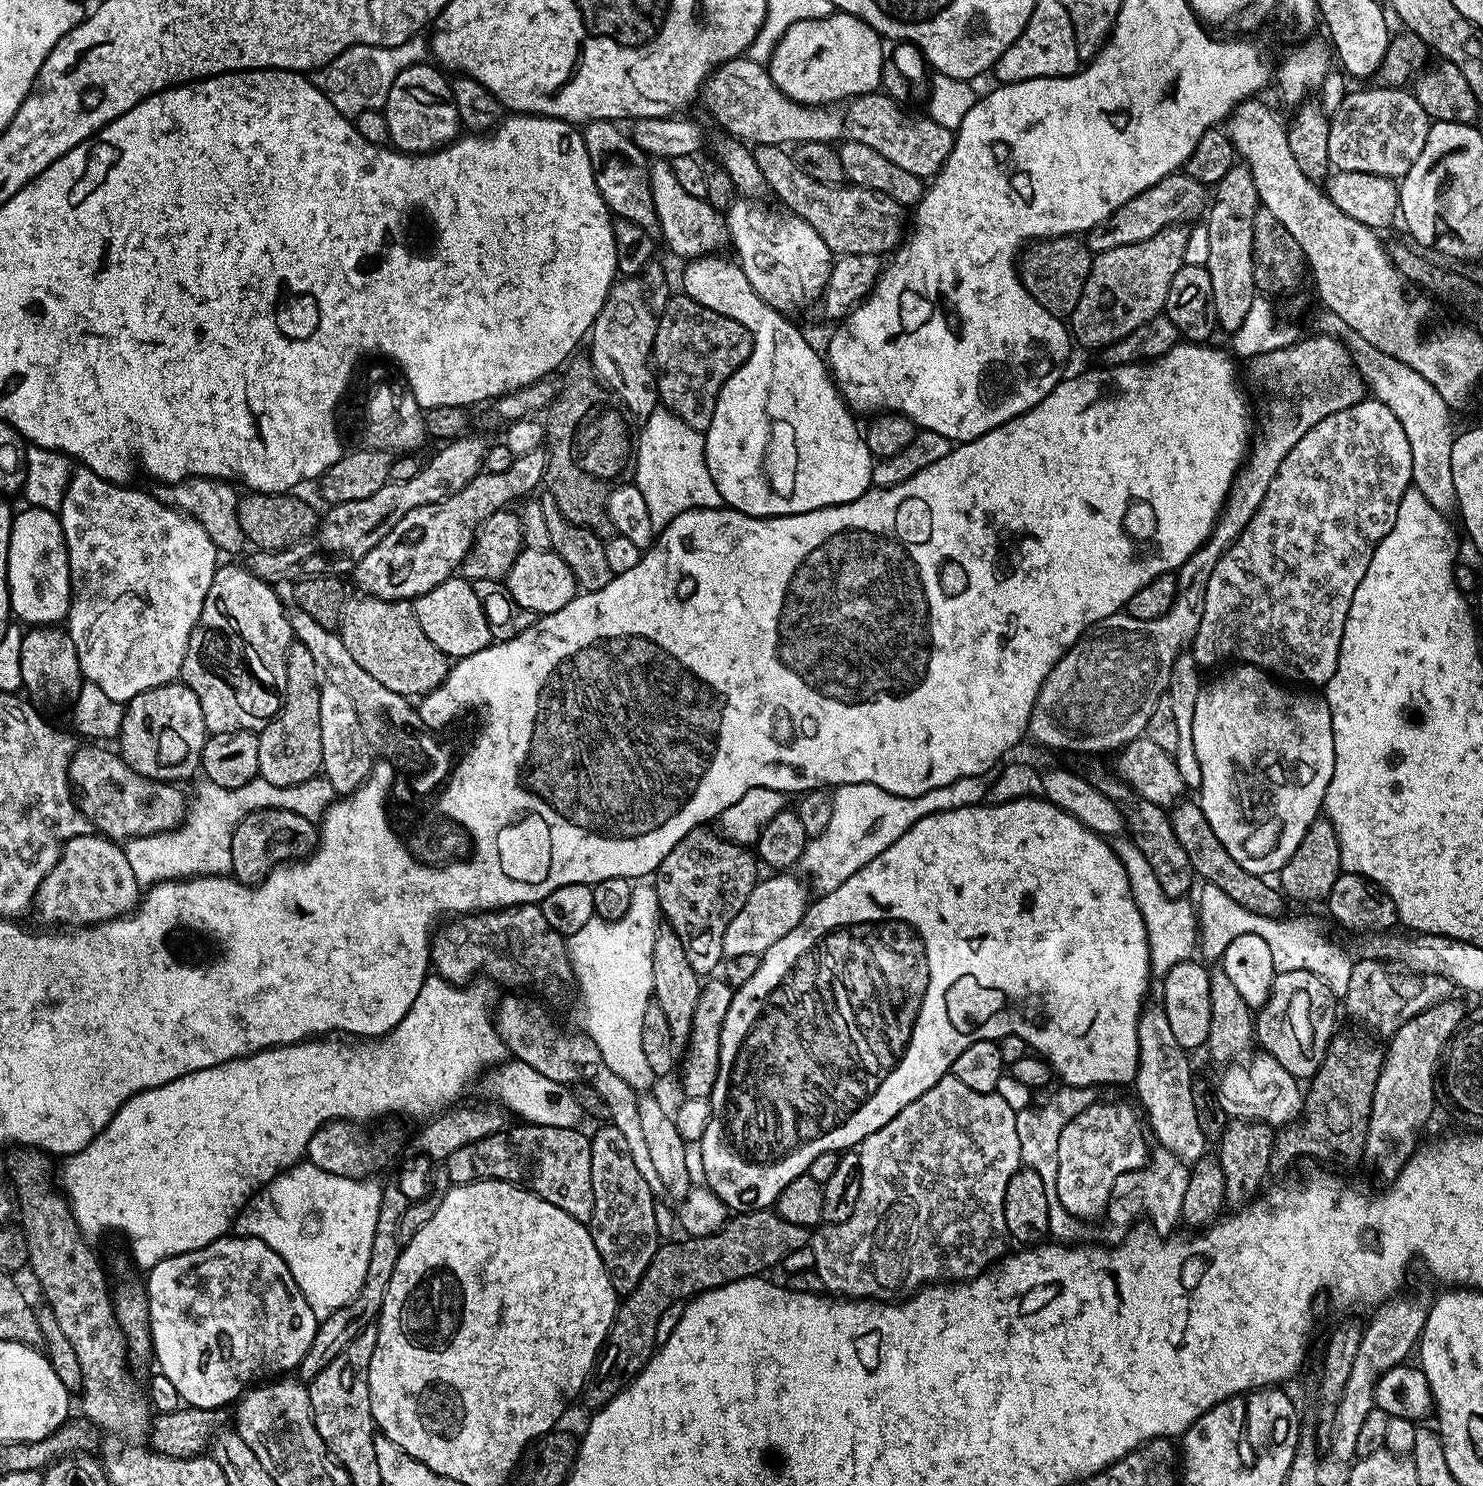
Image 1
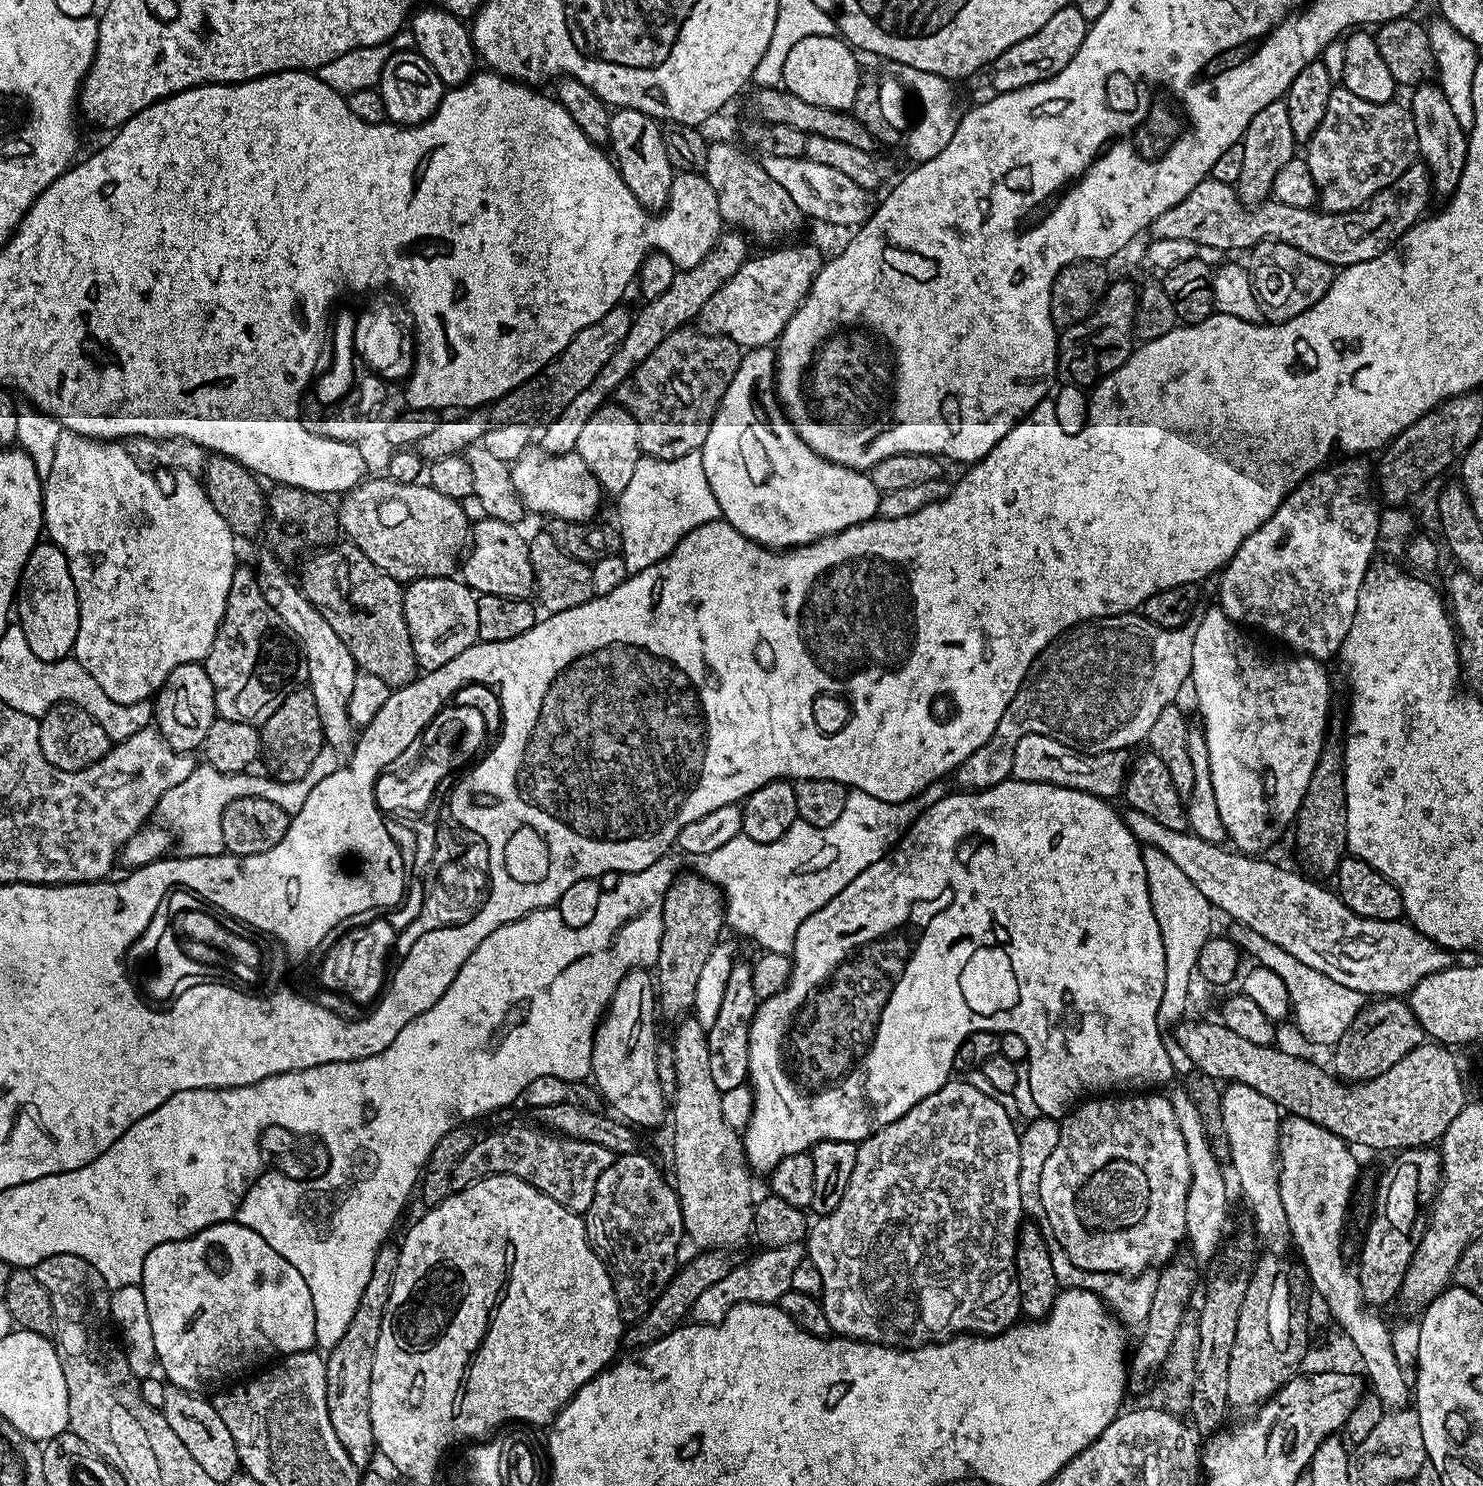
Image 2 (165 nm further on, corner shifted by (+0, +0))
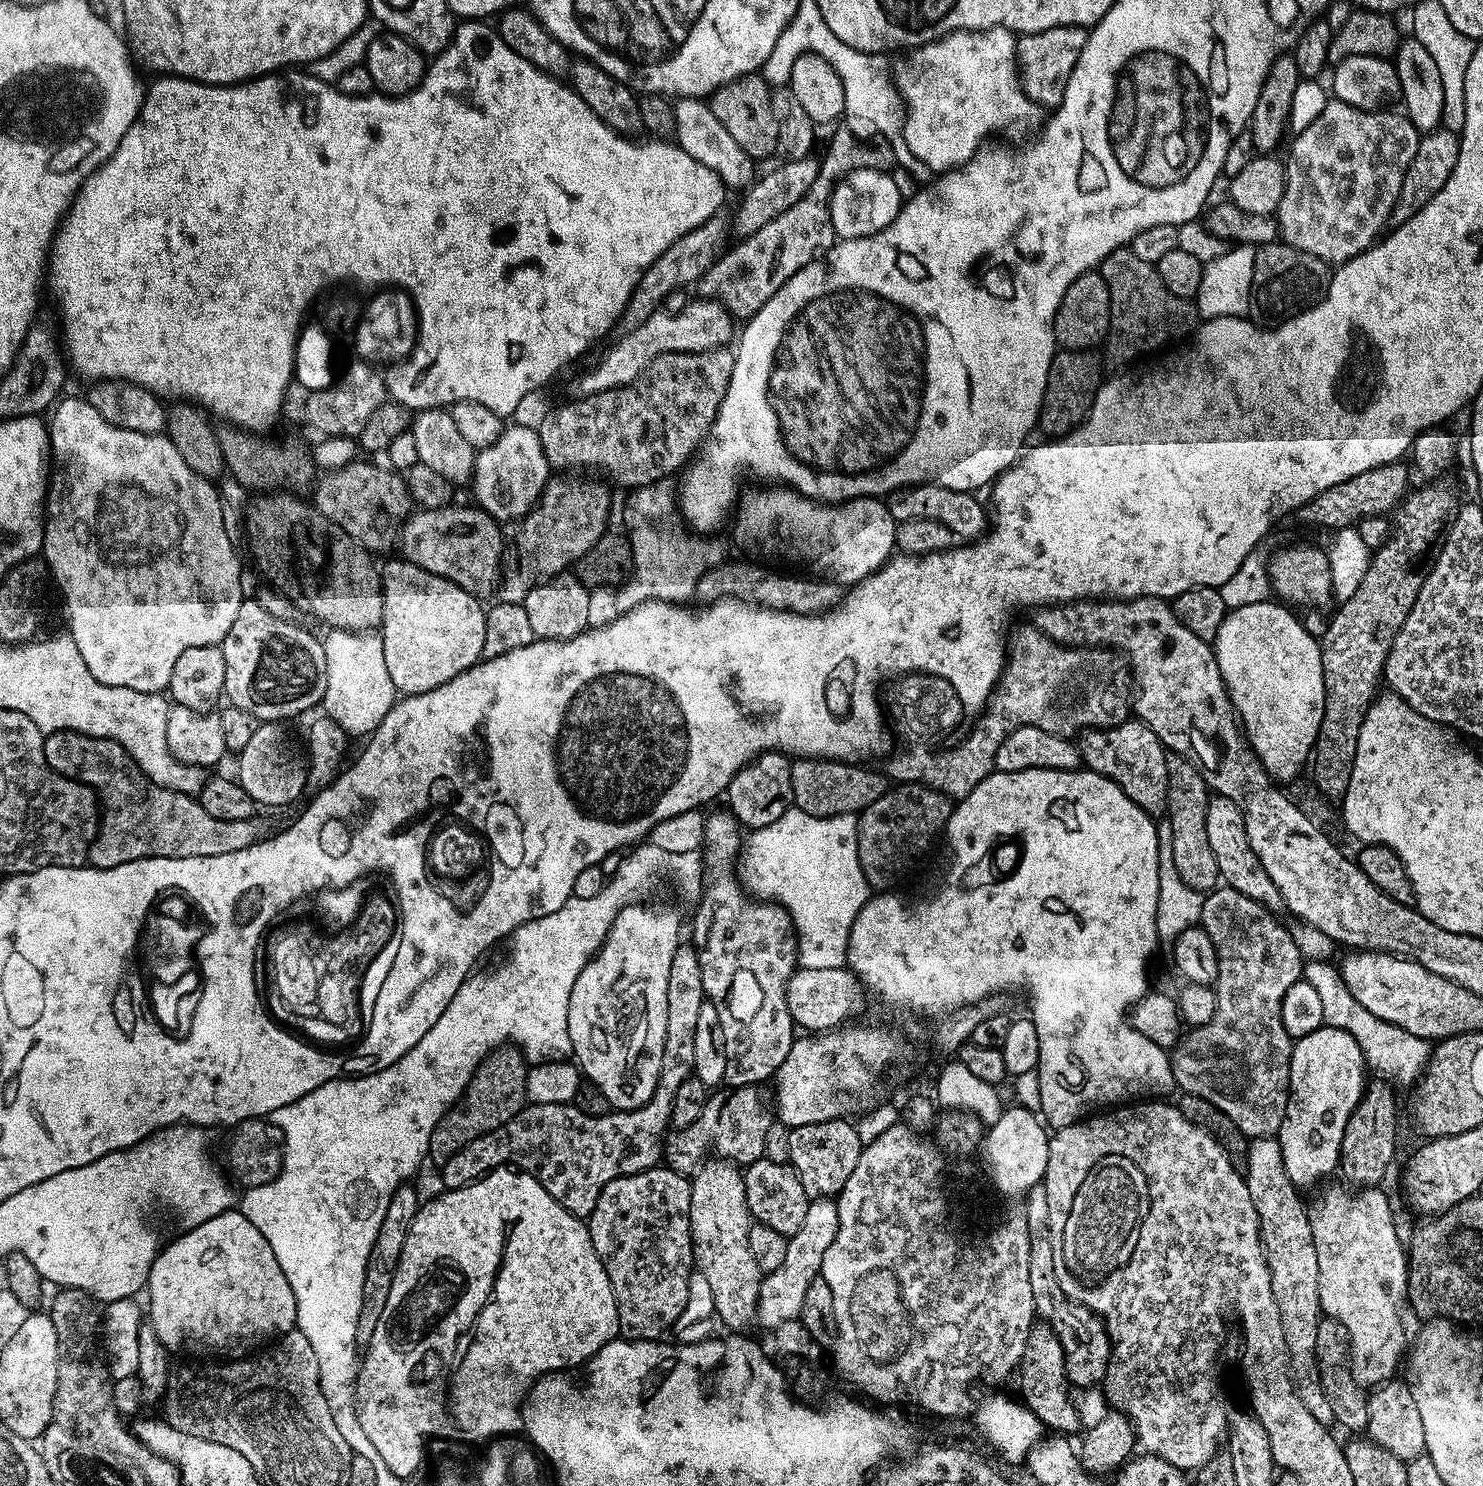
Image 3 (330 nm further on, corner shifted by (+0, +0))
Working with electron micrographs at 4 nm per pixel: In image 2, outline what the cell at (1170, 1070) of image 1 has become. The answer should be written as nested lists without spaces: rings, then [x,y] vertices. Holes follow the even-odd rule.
[[[1176,1086],[1173,1092],[1167,1093],[1167,1097],[1172,1104],[1178,1130],[1182,1132],[1182,1142],[1186,1142],[1186,1158],[1190,1158],[1190,1186],[1186,1194],[1186,1240],[1188,1244],[1192,1243],[1190,1252],[1195,1259],[1208,1262],[1221,1251],[1226,1240],[1224,1227],[1228,1224],[1228,1184],[1224,1181],[1225,1169],[1214,1158],[1214,1154],[1210,1154],[1206,1134],[1202,1134],[1202,1118],[1198,1118],[1198,1110],[1194,1110],[1194,1102],[1190,1102],[1183,1086]]]

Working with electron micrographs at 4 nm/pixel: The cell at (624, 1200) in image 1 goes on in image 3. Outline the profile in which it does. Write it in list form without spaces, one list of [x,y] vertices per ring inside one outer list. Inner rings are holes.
[[[666,1166],[647,1168],[638,1174],[614,1178],[614,1182],[600,1191],[594,1210],[586,1218],[594,1250],[614,1290],[620,1331],[627,1339],[663,1341],[667,1337],[664,1335],[677,1327],[679,1316],[686,1309],[687,1287],[694,1271],[690,1230],[691,1193],[689,1177],[680,1176]]]

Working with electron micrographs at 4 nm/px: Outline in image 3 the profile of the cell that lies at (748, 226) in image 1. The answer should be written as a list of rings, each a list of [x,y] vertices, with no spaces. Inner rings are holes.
[[[685,96],[672,104],[672,110],[676,119],[675,143],[682,150],[686,150],[690,158],[698,158],[702,166],[710,166],[710,170],[714,170],[714,174],[718,174],[720,181],[729,189],[747,189],[757,179],[757,161],[750,154],[746,154],[746,150],[742,150],[742,146],[734,142],[734,137],[727,132],[726,126],[722,126],[722,122],[714,118],[714,110],[707,99]]]

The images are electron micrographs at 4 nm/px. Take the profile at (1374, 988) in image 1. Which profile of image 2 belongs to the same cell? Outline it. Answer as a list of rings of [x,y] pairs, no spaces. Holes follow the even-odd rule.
[[[1376,998],[1365,1003],[1350,1022],[1346,1034],[1334,1046],[1330,1068],[1339,1079],[1345,1082],[1359,1082],[1378,1078],[1394,1062],[1406,1058],[1410,1050],[1425,1043],[1426,1037],[1422,1026],[1414,1018],[1412,1007],[1404,998]]]

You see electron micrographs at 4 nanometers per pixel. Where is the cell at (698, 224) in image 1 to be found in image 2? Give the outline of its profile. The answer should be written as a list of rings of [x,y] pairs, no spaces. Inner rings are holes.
[[[617,108],[607,117],[606,123],[611,155],[614,157],[617,170],[622,174],[622,182],[630,186],[630,194],[634,194],[634,198],[638,198],[640,205],[653,214],[667,208],[668,196],[672,193],[674,169],[669,156],[666,155],[666,142],[661,121],[656,120],[650,114],[642,114],[642,110]]]

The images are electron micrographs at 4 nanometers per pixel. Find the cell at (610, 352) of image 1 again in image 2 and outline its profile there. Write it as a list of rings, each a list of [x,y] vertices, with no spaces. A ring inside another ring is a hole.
[[[608,402],[597,409],[596,413],[586,422],[582,434],[579,435],[575,451],[586,462],[588,469],[598,478],[601,489],[612,498],[618,498],[622,490],[630,482],[634,474],[634,466],[638,466],[641,458],[640,431],[638,422],[632,415],[620,407],[619,403]]]

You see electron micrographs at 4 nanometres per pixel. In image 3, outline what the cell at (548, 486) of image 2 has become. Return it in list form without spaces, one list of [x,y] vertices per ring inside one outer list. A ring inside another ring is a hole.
[[[524,424],[505,427],[503,434],[490,446],[476,453],[470,491],[476,495],[475,503],[497,522],[515,522],[536,507],[544,486],[550,479],[548,459],[542,450],[540,433]]]

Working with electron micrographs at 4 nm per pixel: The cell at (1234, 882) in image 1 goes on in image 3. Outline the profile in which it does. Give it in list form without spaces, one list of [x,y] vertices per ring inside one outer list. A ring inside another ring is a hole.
[[[1129,718],[1109,728],[1094,728],[1079,737],[1078,747],[1083,767],[1110,778],[1142,810],[1163,813],[1168,806],[1166,798],[1166,758],[1164,744],[1139,718]]]

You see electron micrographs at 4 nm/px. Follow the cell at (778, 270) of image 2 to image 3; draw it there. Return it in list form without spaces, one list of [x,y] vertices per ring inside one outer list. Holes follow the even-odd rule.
[[[693,299],[677,312],[659,311],[650,314],[642,326],[624,332],[621,340],[593,366],[576,380],[576,396],[583,398],[593,396],[606,390],[614,390],[634,382],[650,366],[654,358],[671,352],[709,352],[715,348],[725,347],[732,336],[732,317],[716,300]]]

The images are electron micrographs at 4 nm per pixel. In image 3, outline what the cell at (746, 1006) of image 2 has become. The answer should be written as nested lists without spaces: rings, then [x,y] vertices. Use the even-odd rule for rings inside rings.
[[[709,811],[704,821],[702,845],[704,878],[702,891],[698,897],[700,905],[692,916],[690,943],[698,952],[698,960],[702,966],[705,997],[718,1010],[718,1018],[722,1022],[726,1054],[724,1084],[730,1088],[741,1088],[747,1084],[763,1085],[763,1080],[771,1081],[782,1066],[786,1054],[790,1054],[794,1025],[786,1004],[786,986],[798,967],[798,942],[794,922],[779,902],[758,900],[744,891],[738,875],[742,825],[731,811],[723,811],[712,813]]]

